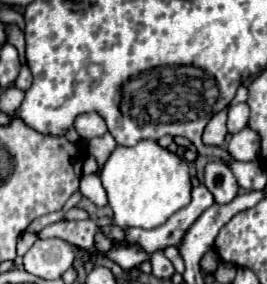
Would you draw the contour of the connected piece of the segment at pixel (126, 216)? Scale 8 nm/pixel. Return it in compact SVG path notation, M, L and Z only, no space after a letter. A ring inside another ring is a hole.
M140 140L136 146L118 146L102 168L102 186L120 228L158 228L190 200L192 184L184 158L160 148L156 140Z

